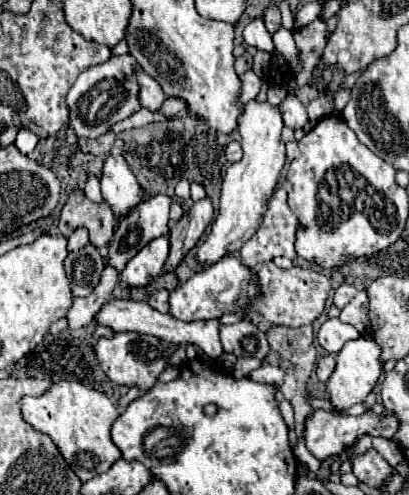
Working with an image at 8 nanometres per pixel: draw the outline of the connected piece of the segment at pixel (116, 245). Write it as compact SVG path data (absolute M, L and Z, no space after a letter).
M156 194L150 200L138 204L130 216L126 216L116 228L106 262L114 270L122 272L130 258L134 258L150 240L168 234L168 212L172 198Z

